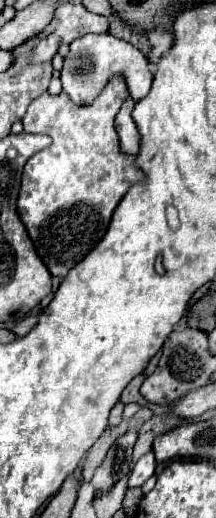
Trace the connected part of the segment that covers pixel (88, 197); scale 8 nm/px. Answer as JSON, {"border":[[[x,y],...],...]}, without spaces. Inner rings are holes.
{"border":[[[114,74],[108,80],[102,94],[90,106],[76,106],[70,100],[70,96],[66,96],[66,92],[58,96],[44,92],[28,106],[28,112],[22,118],[24,132],[46,132],[52,138],[52,144],[46,150],[38,152],[26,162],[22,172],[18,202],[16,202],[18,216],[28,230],[38,256],[42,258],[42,262],[46,264],[52,276],[64,278],[80,260],[86,258],[86,254],[106,234],[112,214],[120,204],[120,200],[134,184],[144,180],[144,172],[136,168],[136,158],[120,152],[118,134],[114,128],[114,116],[126,98],[128,98],[128,88],[124,78],[122,74]]]}

